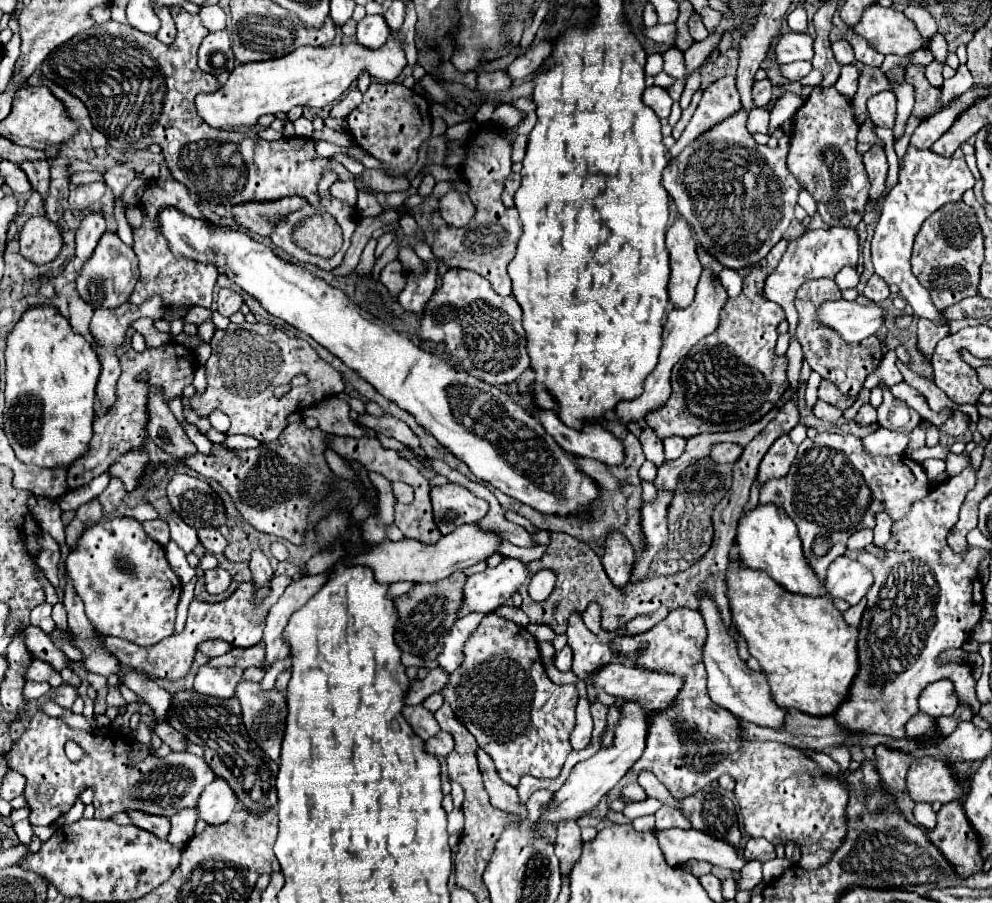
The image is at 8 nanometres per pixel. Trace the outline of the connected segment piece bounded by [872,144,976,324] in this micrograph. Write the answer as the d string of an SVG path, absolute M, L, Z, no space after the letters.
M910 144L904 160L900 164L898 184L890 190L890 194L886 196L886 200L882 204L882 216L878 220L876 234L872 238L872 264L874 264L876 274L880 278L884 278L888 284L896 284L900 288L902 296L914 308L916 316L928 318L934 324L940 324L942 314L930 300L930 294L926 292L926 288L916 280L916 276L912 276L912 270L910 270L912 244L914 244L914 238L920 232L924 220L932 212L942 208L944 204L958 202L962 198L962 194L974 186L974 182L976 180L964 160L954 158L954 162L952 162L946 158L946 166L942 166L940 156L936 156L932 152L916 150Z

